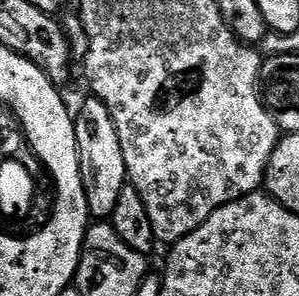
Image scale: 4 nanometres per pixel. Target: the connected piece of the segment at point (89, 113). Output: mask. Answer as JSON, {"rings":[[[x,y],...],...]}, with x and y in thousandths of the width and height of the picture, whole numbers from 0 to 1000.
{"rings":[[[291,324],[278,361],[247,375],[251,456],[258,459],[258,514],[271,554],[271,608],[284,622],[291,716],[308,740],[368,740],[378,703],[391,703],[391,672],[431,618],[418,527],[405,527],[405,473],[391,459],[391,419],[378,419],[378,392],[365,392],[365,365],[334,331]]]}

